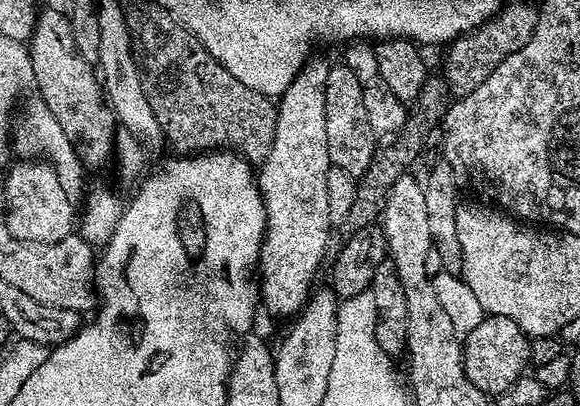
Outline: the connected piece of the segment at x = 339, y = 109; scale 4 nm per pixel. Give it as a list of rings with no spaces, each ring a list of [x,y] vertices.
[[[343,63],[333,64],[326,75],[326,147],[331,167],[342,167],[351,177],[361,178],[370,165],[378,142],[376,133],[370,127],[370,118],[366,115],[364,102],[365,82],[350,71]]]

